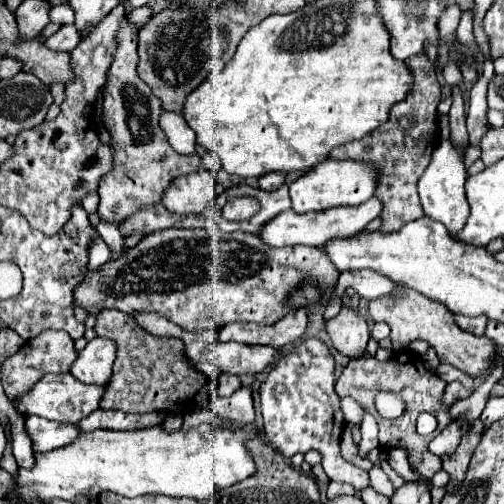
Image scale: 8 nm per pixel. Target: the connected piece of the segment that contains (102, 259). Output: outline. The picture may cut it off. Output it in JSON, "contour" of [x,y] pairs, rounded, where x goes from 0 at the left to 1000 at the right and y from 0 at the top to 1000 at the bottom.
{"contour":[[[204,474],[181,482],[181,490],[185,490],[185,494],[181,494],[181,502],[177,502],[177,534],[181,534],[181,538],[192,538],[204,522],[212,522],[212,518],[220,514],[220,498],[216,498],[216,490],[208,486]]]}

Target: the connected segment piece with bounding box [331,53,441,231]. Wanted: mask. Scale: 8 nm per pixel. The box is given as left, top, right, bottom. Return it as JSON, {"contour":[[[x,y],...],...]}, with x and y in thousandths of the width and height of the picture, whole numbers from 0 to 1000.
{"contour":[[[827,109],[823,117],[808,117],[812,133],[823,137],[823,173],[800,204],[784,208],[776,220],[776,236],[752,252],[752,260],[740,260],[736,268],[724,268],[712,280],[681,284],[657,300],[657,312],[669,315],[720,315],[732,323],[744,323],[760,347],[752,355],[752,371],[744,387],[760,395],[760,419],[756,419],[756,458],[788,458],[812,438],[823,438],[839,431],[839,415],[827,387],[827,359],[831,347],[847,335],[847,323],[855,319],[855,304],[871,284],[867,264],[867,208],[875,200],[875,169],[867,161],[867,141],[855,137],[847,109]]]}

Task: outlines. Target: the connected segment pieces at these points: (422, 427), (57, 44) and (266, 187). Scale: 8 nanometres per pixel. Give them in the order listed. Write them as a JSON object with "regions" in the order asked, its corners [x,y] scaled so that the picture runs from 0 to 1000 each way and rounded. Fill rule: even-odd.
{"regions":[[[[839,819],[827,831],[827,859],[831,863],[855,863],[867,847],[867,831],[855,819]]],[[[125,50],[109,69],[101,69],[97,77],[89,77],[89,93],[93,97],[101,97],[101,101],[129,101],[129,105],[137,105],[137,101],[145,101],[149,93],[153,93],[153,85],[161,81],[161,73],[157,73],[157,65],[149,62],[149,54],[141,54],[141,50]]],[[[554,343],[518,347],[518,351],[514,351],[514,371],[518,371],[522,379],[542,379],[546,371],[562,367],[562,359],[565,359],[565,351],[562,351],[562,347],[554,347]]]]}

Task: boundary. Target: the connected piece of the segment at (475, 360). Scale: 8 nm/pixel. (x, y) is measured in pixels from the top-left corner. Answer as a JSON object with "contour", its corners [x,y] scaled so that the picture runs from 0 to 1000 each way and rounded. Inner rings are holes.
{"contour":[[[792,565],[792,577],[784,577],[784,585],[732,597],[732,625],[740,637],[764,637],[776,649],[776,677],[784,696],[800,696],[815,677],[839,673],[867,696],[875,720],[891,720],[942,752],[970,748],[982,732],[986,685],[966,669],[942,669],[927,657],[915,657],[899,633],[899,621],[887,617],[887,609],[847,593],[831,577],[815,577]]]}

